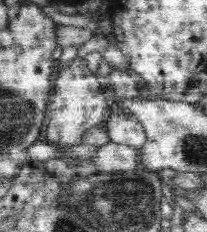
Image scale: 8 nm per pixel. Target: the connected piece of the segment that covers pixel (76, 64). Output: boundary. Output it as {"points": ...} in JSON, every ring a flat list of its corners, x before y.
{"points":[[77,56,63,67,53,82,55,83,52,89,54,97,48,105,51,112,50,123,46,127,46,137,60,145,80,145,84,133,92,127,104,125,107,118,107,102,100,91,103,80,94,80,86,59]]}

